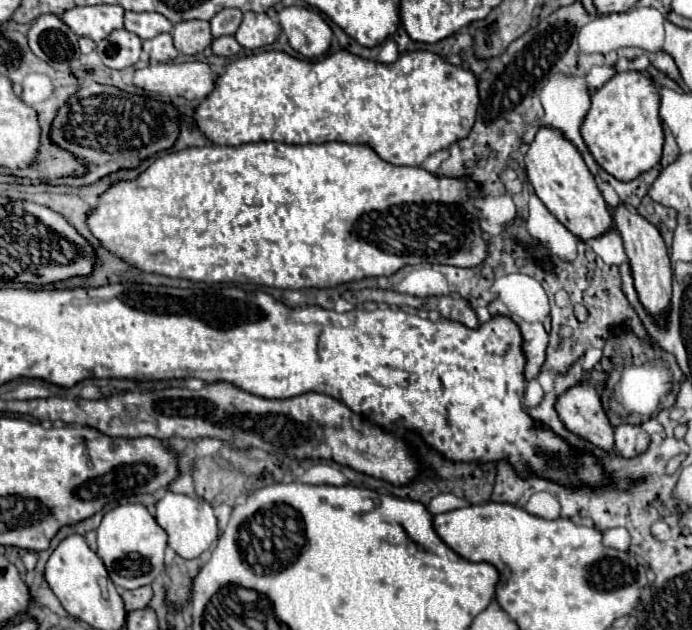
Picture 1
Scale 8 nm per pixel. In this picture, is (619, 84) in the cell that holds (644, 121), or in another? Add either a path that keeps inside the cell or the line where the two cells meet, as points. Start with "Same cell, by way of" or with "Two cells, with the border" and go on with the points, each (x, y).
Same cell, by way of (626, 104)

